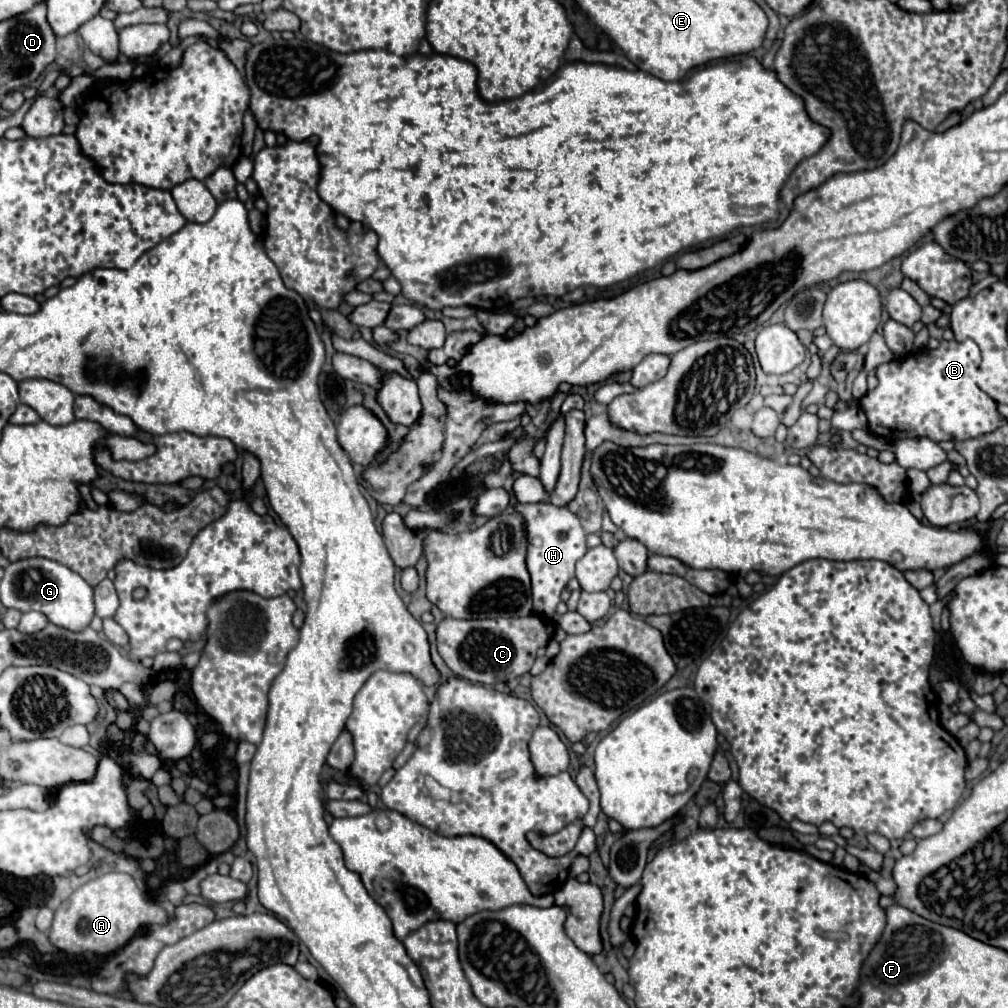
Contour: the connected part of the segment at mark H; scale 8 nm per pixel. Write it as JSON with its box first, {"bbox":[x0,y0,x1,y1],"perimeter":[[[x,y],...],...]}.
{"bbox":[516,504,586,618],"perimeter":[[[516,504],[516,510],[526,518],[528,528],[528,572],[532,576],[532,598],[534,612],[552,618],[560,602],[560,592],[566,588],[568,580],[574,578],[574,566],[584,556],[586,532],[576,514],[568,508],[556,508],[554,504]]]}

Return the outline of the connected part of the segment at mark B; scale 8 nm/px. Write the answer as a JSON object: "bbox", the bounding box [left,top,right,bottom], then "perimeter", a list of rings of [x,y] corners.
{"bbox":[858,340,1006,442],"perimeter":[[[940,340],[938,348],[934,350],[918,350],[912,356],[908,354],[902,362],[892,360],[886,364],[880,364],[876,368],[876,378],[878,386],[866,396],[858,400],[860,408],[864,410],[868,418],[868,428],[872,434],[884,438],[884,428],[892,430],[896,436],[906,436],[906,438],[922,438],[928,436],[934,442],[942,440],[954,440],[954,442],[964,442],[970,438],[984,436],[988,432],[994,432],[996,428],[1006,424],[1006,418],[1000,416],[998,412],[998,402],[982,392],[976,386],[976,370],[980,368],[980,348],[974,340]]]}

